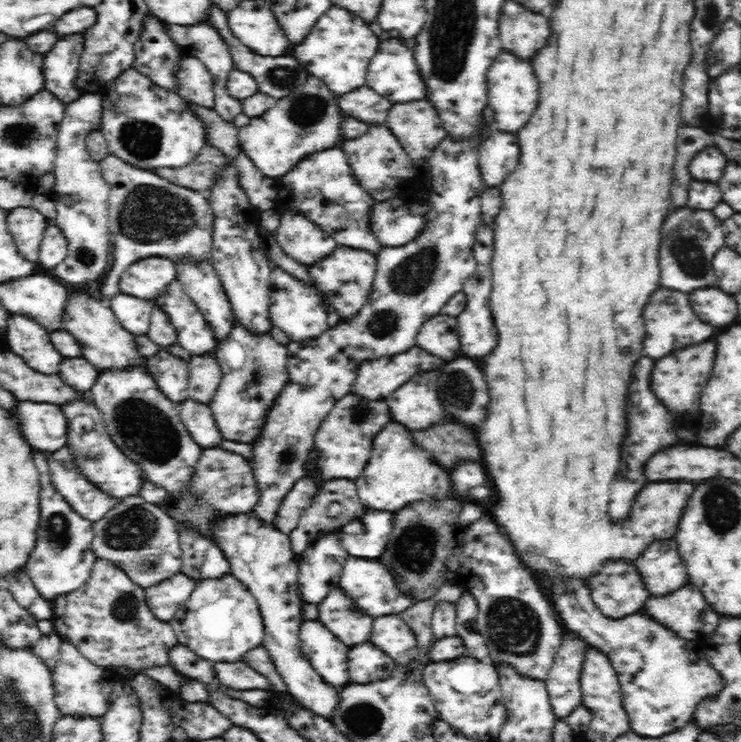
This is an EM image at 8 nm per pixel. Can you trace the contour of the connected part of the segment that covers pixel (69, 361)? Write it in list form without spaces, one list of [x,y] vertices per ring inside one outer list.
[[[82,356],[64,357],[64,362],[61,362],[59,370],[58,375],[62,376],[61,379],[66,385],[70,384],[70,388],[78,388],[78,391],[82,392],[89,391],[99,376],[99,369]]]

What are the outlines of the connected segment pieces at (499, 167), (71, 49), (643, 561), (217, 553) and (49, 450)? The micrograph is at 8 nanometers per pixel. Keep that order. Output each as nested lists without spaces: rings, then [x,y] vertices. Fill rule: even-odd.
[[[494,132],[482,140],[477,147],[478,165],[484,182],[488,186],[498,186],[510,172],[514,172],[520,158],[518,140],[510,132]]]
[[[74,34],[74,36],[68,36],[66,40],[58,40],[54,44],[54,48],[44,56],[44,80],[46,86],[44,89],[48,89],[50,93],[56,95],[56,97],[62,100],[62,103],[70,104],[74,102],[78,97],[84,94],[77,88],[76,80],[79,73],[80,54],[84,49],[84,34]]]
[[[674,540],[652,542],[633,562],[649,597],[669,595],[682,585],[690,584]]]
[[[179,528],[181,572],[196,581],[220,578],[231,572],[231,566],[220,547],[194,528]]]
[[[20,402],[18,422],[22,424],[22,432],[26,432],[24,439],[34,444],[31,446],[34,453],[50,456],[67,444],[69,422],[56,404]]]

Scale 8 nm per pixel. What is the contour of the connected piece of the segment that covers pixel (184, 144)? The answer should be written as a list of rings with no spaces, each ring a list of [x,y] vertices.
[[[132,67],[126,69],[119,77],[106,85],[100,95],[103,100],[100,131],[107,140],[108,150],[118,159],[122,159],[130,165],[152,171],[158,170],[158,168],[178,170],[195,160],[194,156],[199,155],[198,148],[201,149],[202,146],[208,145],[206,126],[197,114],[190,110],[188,103],[174,94],[174,91],[154,84],[148,77]]]

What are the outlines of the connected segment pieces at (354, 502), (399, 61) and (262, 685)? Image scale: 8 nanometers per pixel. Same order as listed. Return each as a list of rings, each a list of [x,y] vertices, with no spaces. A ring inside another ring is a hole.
[[[348,479],[326,481],[299,519],[298,526],[289,534],[292,550],[301,555],[307,546],[312,544],[318,536],[322,536],[323,533],[338,533],[346,523],[357,519],[360,514],[365,512],[362,508],[364,508],[364,504],[358,496],[355,481]],[[346,516],[356,516],[356,518],[346,518]]]
[[[390,35],[392,40],[380,40],[378,54],[370,64],[370,70],[366,74],[366,84],[370,84],[370,88],[374,88],[378,94],[388,94],[392,90],[392,100],[390,102],[410,102],[410,100],[426,99],[426,84],[422,80],[421,72],[418,71],[416,60],[412,56],[412,50],[408,50],[404,44],[398,42],[395,35]],[[392,50],[392,54],[390,54]]]
[[[242,661],[232,663],[213,663],[213,672],[216,674],[216,680],[236,688],[236,690],[268,690],[271,688],[269,681],[255,672],[253,668]]]

